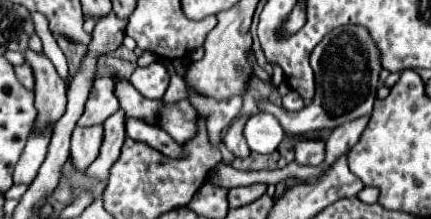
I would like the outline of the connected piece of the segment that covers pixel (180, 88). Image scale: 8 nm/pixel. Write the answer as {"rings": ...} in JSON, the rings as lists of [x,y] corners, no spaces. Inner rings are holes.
{"rings":[[[165,61],[163,65],[167,67],[167,71],[169,71],[169,75],[171,75],[171,81],[169,81],[169,87],[167,87],[165,95],[163,95],[163,101],[173,103],[173,101],[181,101],[181,99],[185,99],[185,97],[187,97],[185,81],[177,75],[177,71],[175,71],[175,67],[173,67],[171,61]]]}

